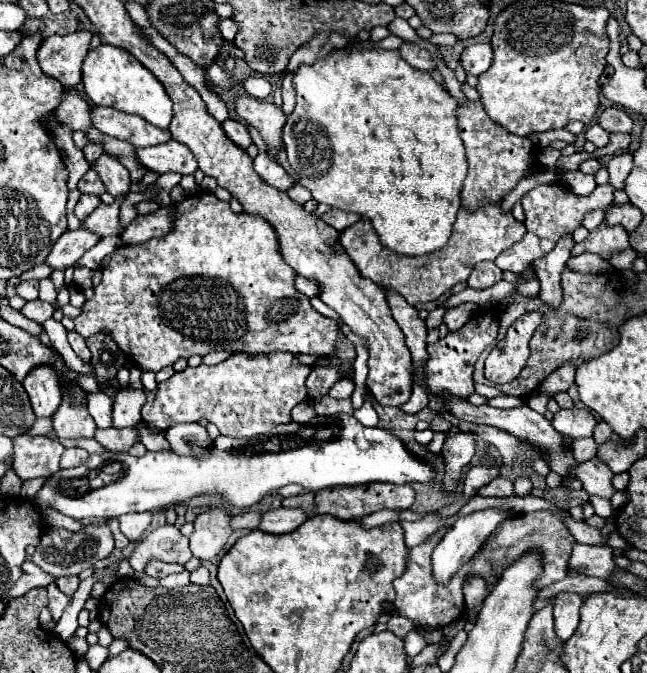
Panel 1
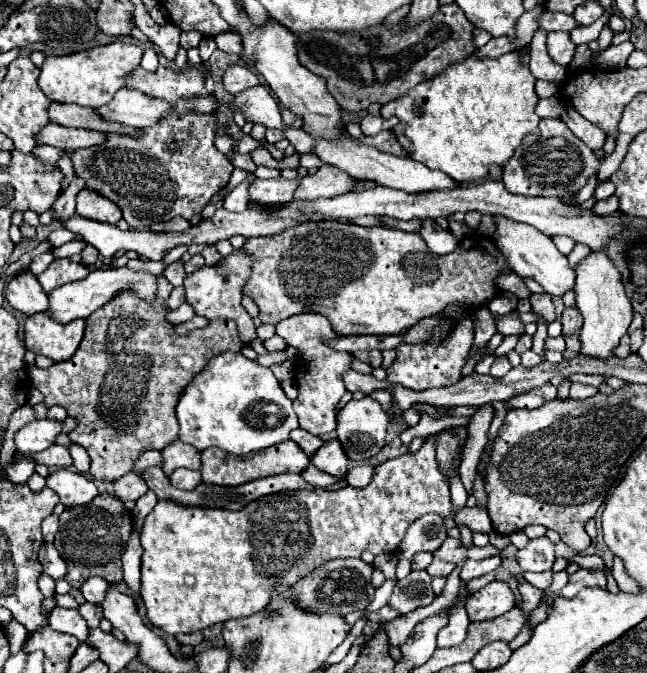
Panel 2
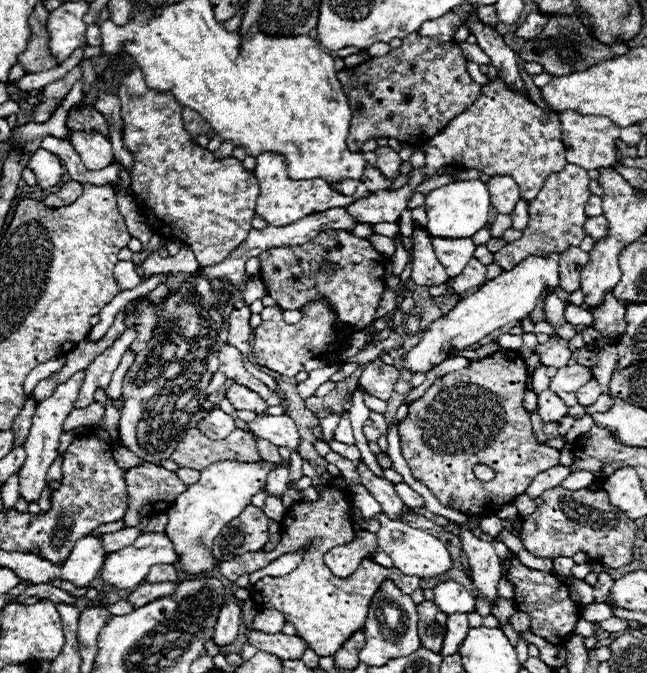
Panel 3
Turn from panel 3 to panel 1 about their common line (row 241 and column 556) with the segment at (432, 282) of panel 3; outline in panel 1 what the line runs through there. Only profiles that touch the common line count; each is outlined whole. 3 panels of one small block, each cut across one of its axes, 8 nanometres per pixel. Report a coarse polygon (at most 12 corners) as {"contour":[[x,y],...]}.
{"contour":[[586,408],[558,410],[552,426],[576,440],[592,436],[596,418]]}

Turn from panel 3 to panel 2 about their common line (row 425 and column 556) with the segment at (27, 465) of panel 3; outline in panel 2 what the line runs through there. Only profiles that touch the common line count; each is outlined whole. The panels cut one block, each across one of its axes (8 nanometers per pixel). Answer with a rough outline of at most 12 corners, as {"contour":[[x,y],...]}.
{"contour":[[548,32],[548,54],[568,66],[576,46],[566,32]]}

